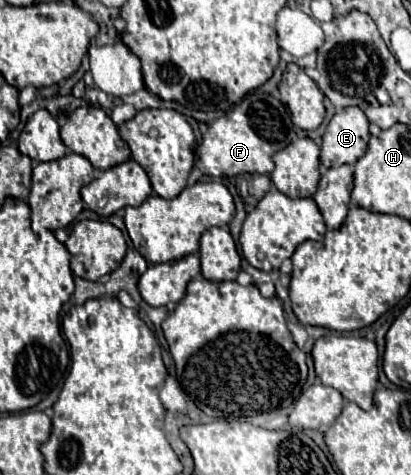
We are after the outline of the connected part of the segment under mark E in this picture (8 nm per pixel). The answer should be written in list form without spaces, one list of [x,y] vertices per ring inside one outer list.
[[[346,107],[336,111],[330,119],[326,133],[322,137],[320,163],[330,167],[340,167],[344,163],[356,163],[368,149],[368,117],[360,107]]]

